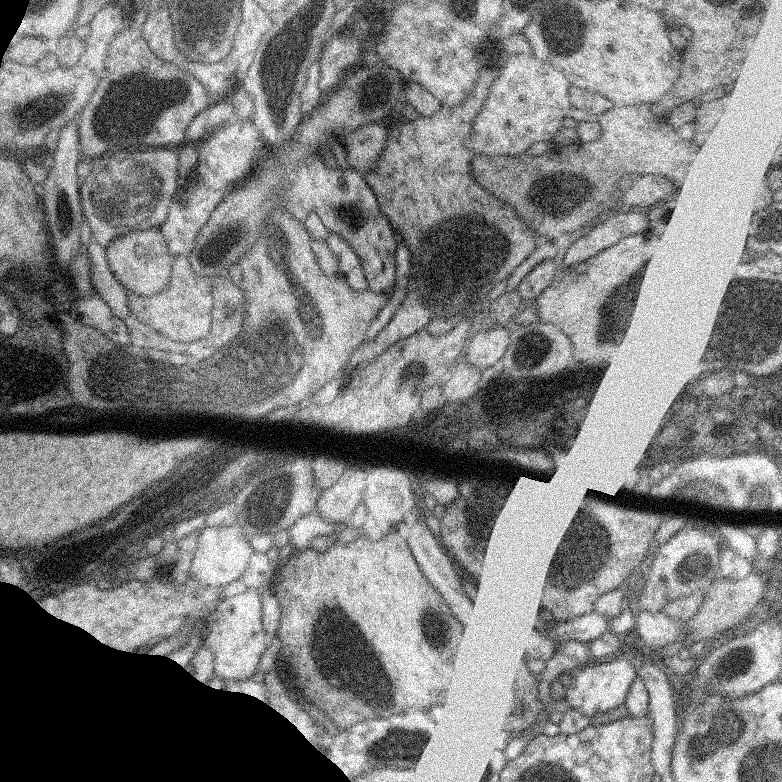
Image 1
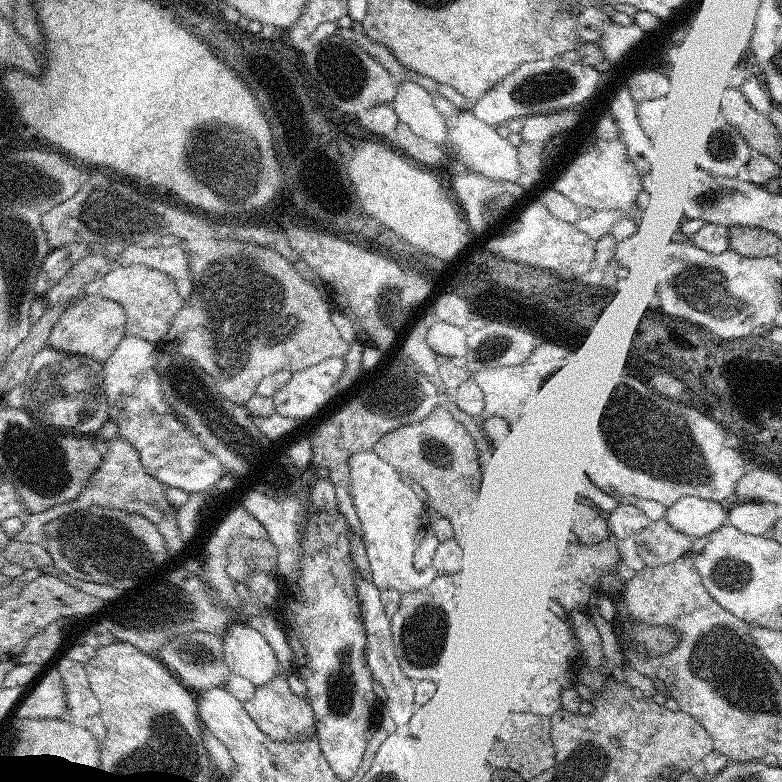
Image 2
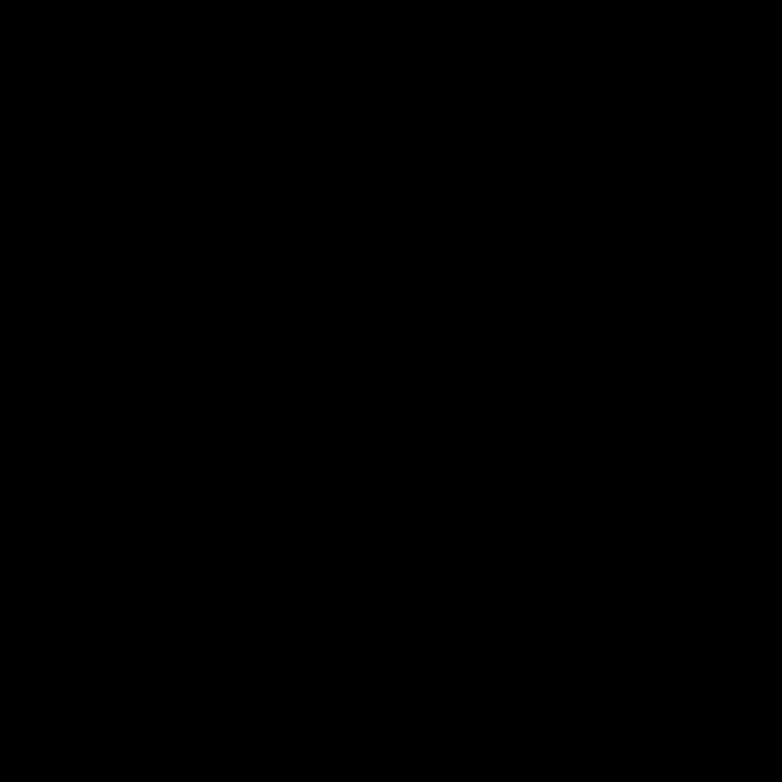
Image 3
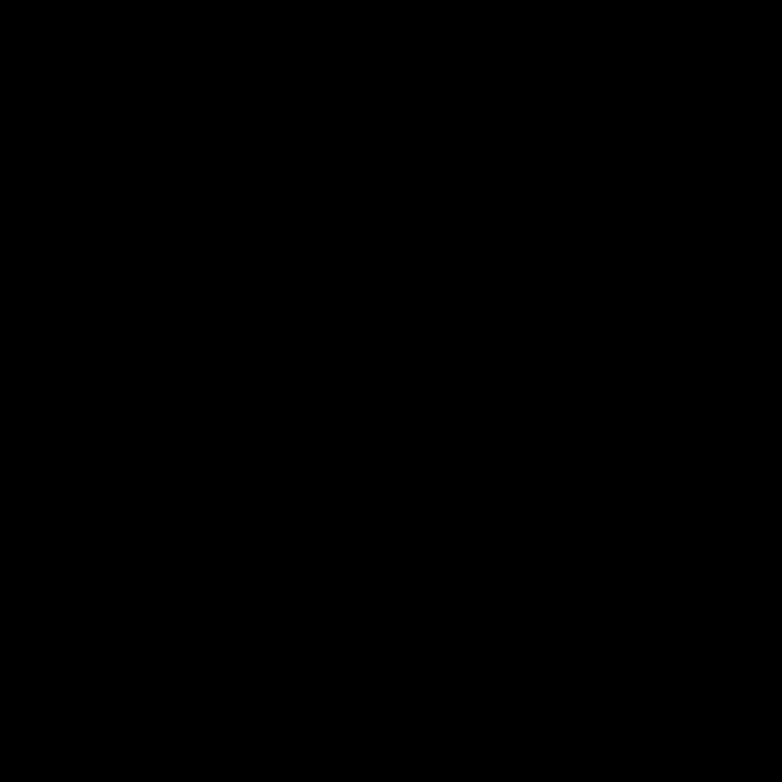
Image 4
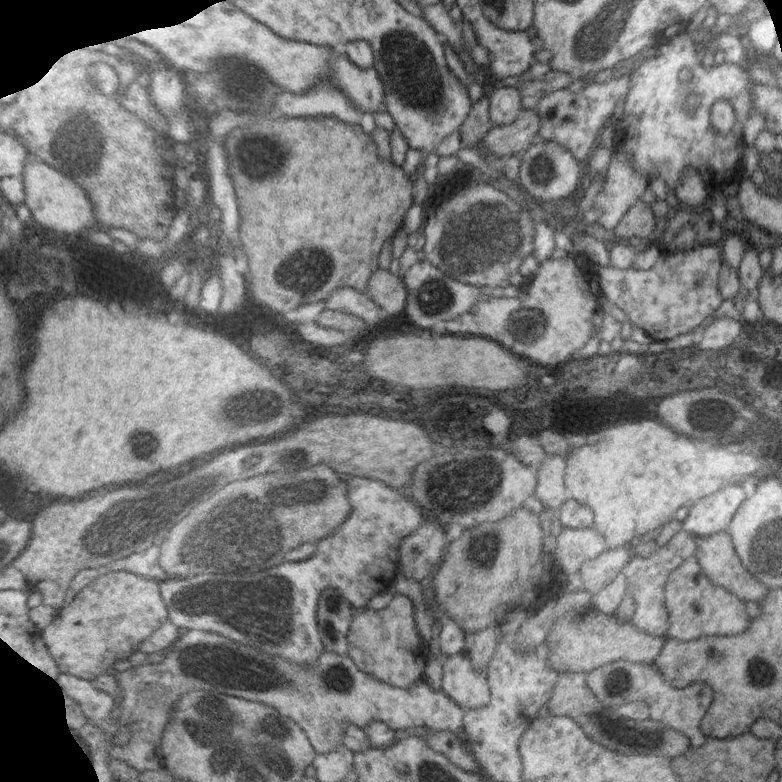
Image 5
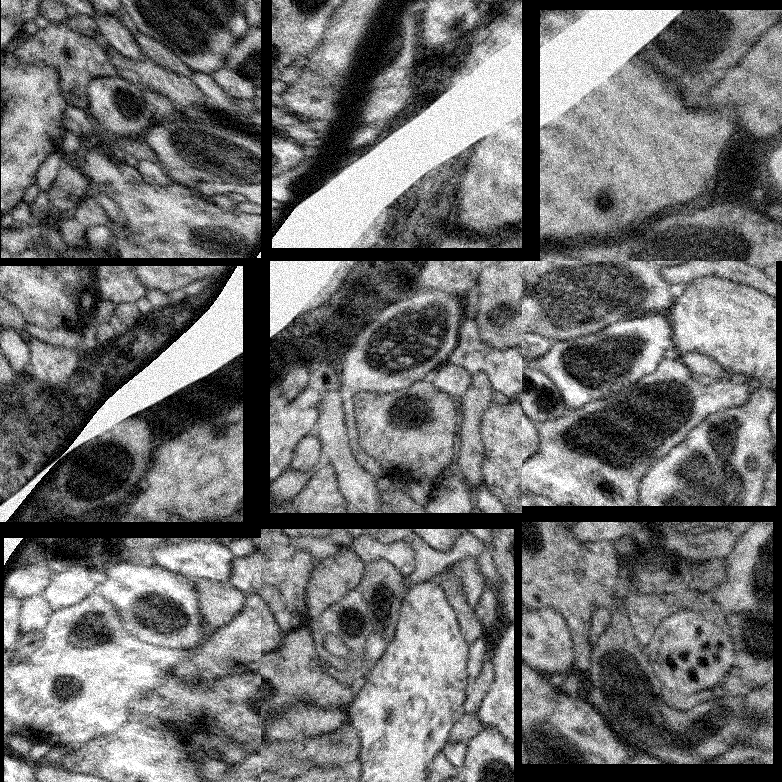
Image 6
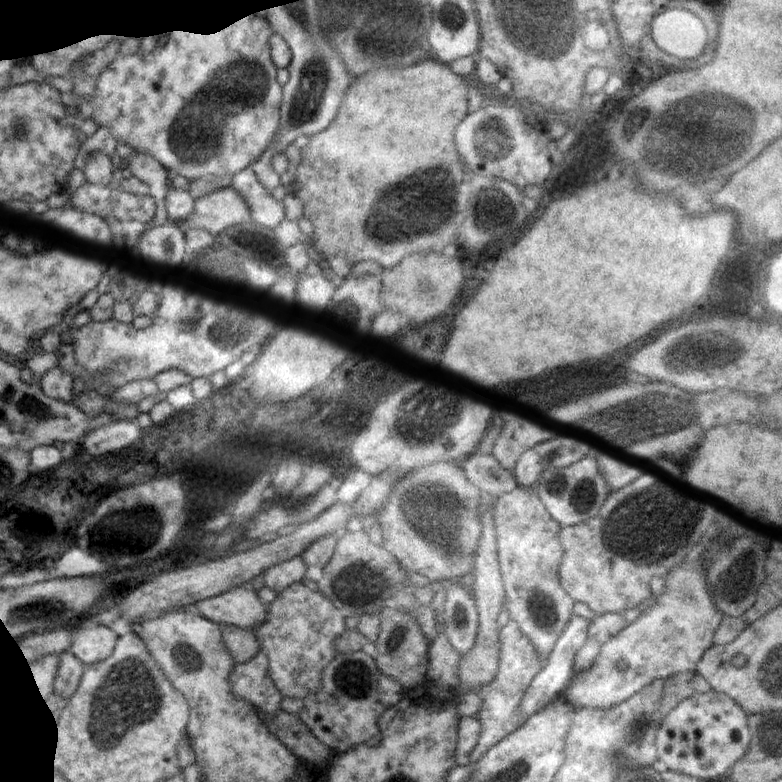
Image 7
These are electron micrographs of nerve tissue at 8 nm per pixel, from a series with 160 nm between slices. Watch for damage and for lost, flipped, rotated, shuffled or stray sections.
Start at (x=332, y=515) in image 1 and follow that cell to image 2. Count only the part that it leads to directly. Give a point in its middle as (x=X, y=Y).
(x=414, y=107)

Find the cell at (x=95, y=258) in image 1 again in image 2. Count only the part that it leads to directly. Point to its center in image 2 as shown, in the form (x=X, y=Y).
(x=13, y=370)

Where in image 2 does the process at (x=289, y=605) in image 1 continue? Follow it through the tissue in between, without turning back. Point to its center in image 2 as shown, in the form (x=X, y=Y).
(x=453, y=11)

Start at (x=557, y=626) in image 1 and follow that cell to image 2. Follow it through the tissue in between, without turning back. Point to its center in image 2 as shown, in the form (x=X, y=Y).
(x=725, y=202)

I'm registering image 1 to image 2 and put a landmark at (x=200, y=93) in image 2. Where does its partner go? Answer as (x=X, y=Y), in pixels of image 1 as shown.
(x=162, y=449)

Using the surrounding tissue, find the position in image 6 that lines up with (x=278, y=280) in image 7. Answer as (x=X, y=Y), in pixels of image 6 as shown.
(x=292, y=163)

